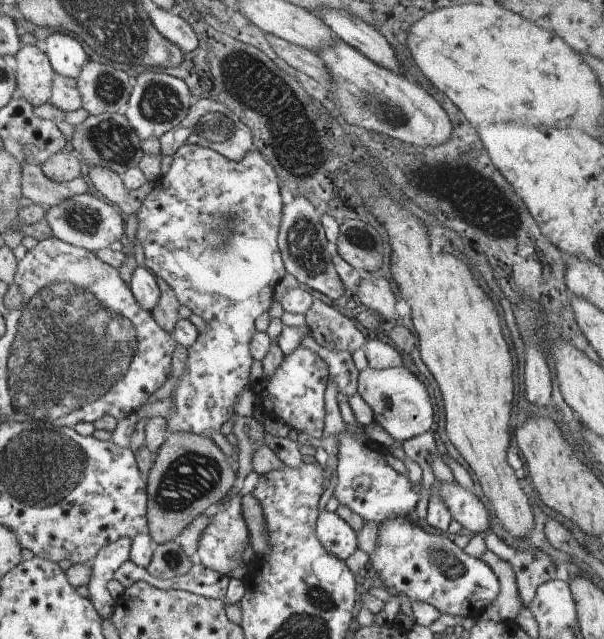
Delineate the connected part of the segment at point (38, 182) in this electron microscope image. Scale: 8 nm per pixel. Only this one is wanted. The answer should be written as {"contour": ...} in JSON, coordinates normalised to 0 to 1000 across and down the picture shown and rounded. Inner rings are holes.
{"contour":[[[40,255],[40,305],[58,321],[71,321],[78,329],[131,305],[152,302],[149,286],[131,274],[114,285],[96,286],[75,275],[66,258]]]}

